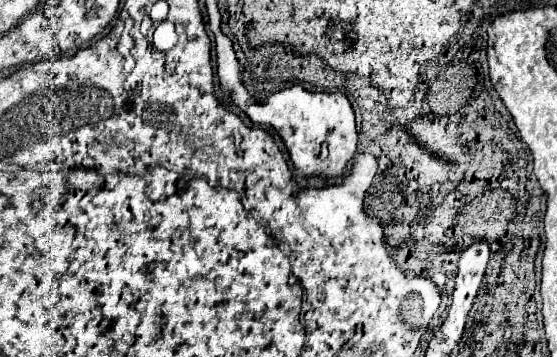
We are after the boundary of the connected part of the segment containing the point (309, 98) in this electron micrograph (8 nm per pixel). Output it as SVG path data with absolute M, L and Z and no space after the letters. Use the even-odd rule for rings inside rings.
M291 86L279 90L263 100L263 104L253 104L253 124L267 124L271 126L285 142L289 156L303 174L311 176L339 176L343 174L349 160L357 156L357 130L355 130L355 114L349 100L339 94L319 94L307 92L301 86ZM327 142L329 156L325 160L317 160L321 144Z

